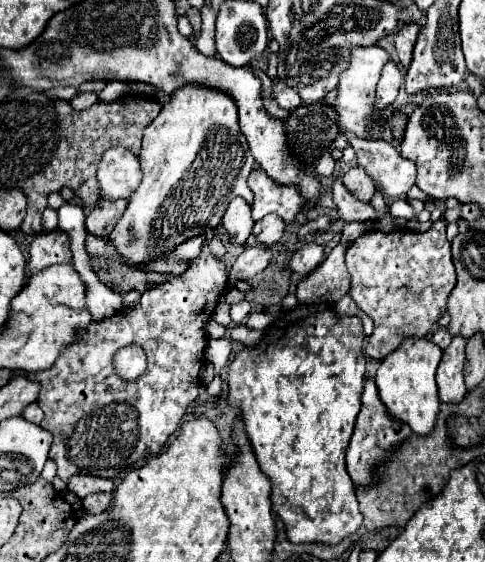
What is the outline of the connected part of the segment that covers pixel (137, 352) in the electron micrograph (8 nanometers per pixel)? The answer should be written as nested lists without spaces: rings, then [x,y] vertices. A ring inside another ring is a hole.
[[[126,346],[114,356],[116,372],[122,374],[124,380],[134,380],[146,370],[146,356],[140,346]]]

